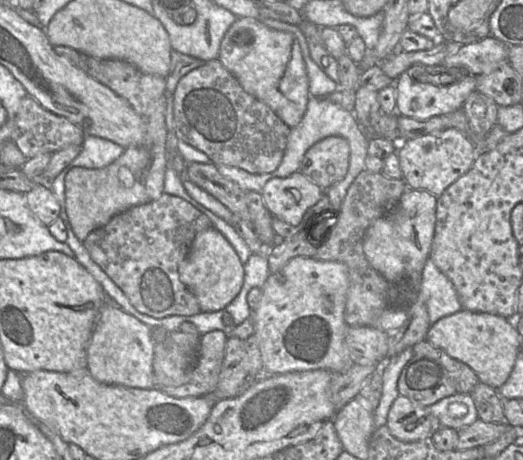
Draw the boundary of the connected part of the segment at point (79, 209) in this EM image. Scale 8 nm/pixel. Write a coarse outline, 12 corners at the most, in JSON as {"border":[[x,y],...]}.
{"border":[[166,99],[140,143],[65,176],[65,210],[83,242],[114,216],[158,199],[167,168]]}

